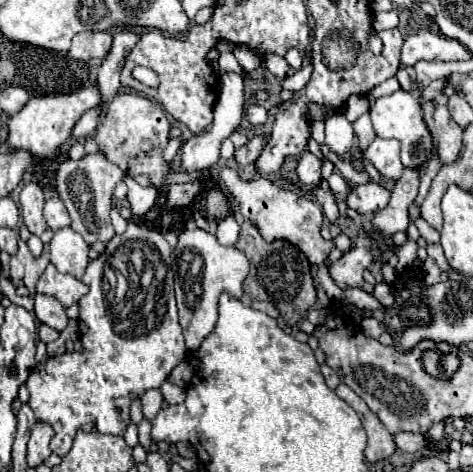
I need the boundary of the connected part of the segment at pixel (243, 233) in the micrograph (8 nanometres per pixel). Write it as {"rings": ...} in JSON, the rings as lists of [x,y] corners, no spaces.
{"rings":[[[250,222],[242,224],[238,242],[234,246],[250,260],[250,274],[244,280],[244,294],[250,300],[272,302],[280,310],[280,316],[284,318],[286,326],[296,326],[296,322],[304,320],[308,308],[316,302],[316,290],[312,284],[310,264],[306,256],[284,240],[276,240],[270,244],[264,242]]]}

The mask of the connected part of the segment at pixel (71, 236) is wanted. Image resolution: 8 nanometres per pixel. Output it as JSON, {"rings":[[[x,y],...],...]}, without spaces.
{"rings":[[[62,228],[50,242],[50,262],[58,268],[58,272],[82,278],[90,262],[88,250],[90,246],[80,234],[76,234],[72,228]]]}

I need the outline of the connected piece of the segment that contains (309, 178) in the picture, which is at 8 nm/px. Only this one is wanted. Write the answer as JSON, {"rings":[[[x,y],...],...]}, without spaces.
{"rings":[[[308,150],[302,152],[302,156],[298,160],[298,166],[296,166],[298,184],[314,188],[320,182],[320,168],[322,168],[322,162],[314,154],[310,154]]]}

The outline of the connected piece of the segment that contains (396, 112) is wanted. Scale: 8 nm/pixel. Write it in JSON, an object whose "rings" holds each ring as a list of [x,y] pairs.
{"rings":[[[398,90],[398,92],[390,94],[390,96],[378,98],[376,104],[370,108],[370,116],[372,116],[376,136],[380,136],[380,138],[396,138],[400,142],[402,166],[404,168],[424,170],[424,166],[428,164],[428,160],[434,154],[434,142],[432,142],[430,130],[428,130],[428,126],[424,122],[420,102],[410,92]]]}

